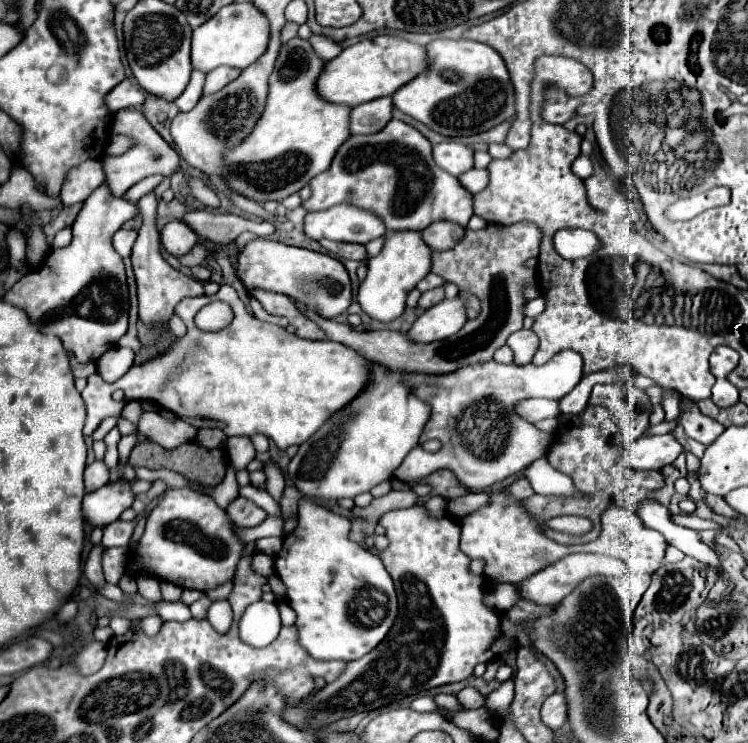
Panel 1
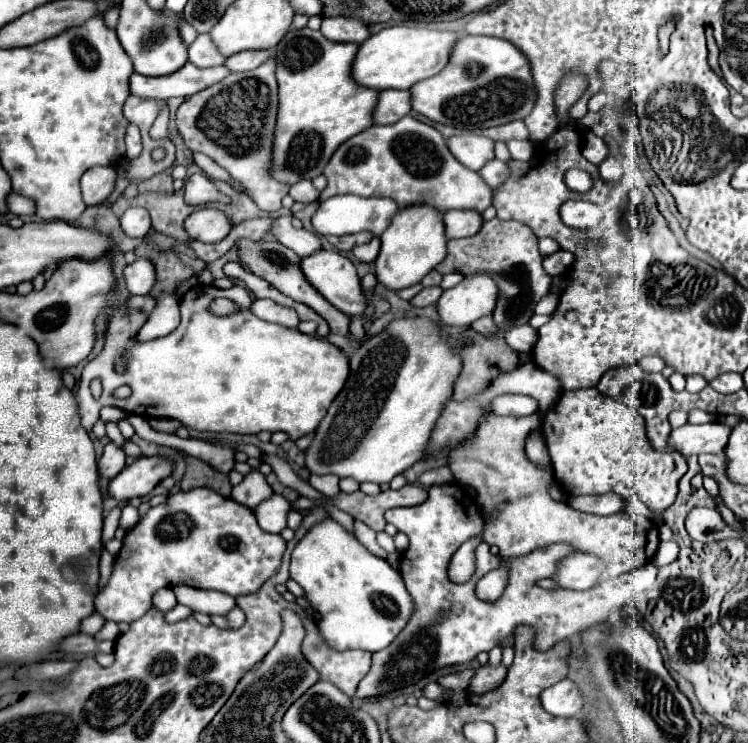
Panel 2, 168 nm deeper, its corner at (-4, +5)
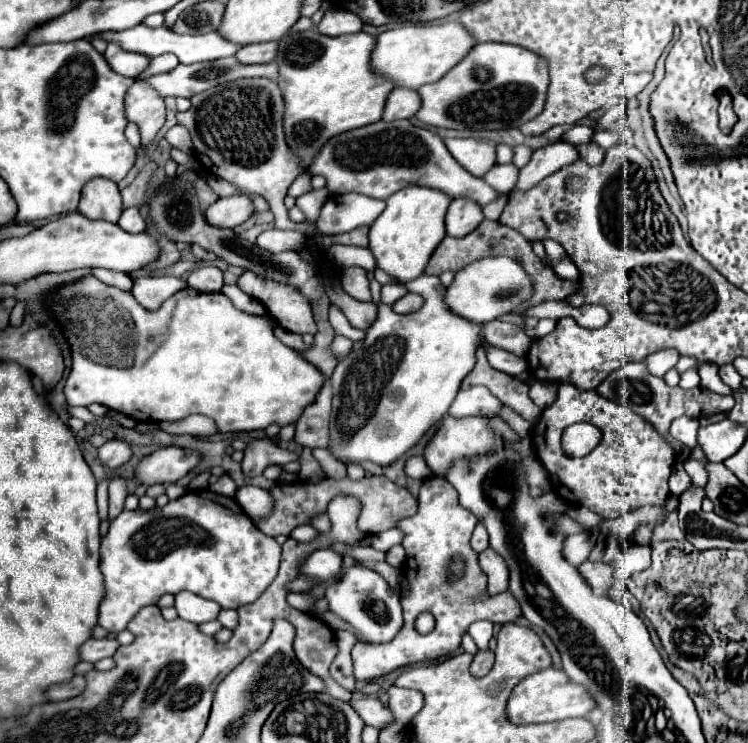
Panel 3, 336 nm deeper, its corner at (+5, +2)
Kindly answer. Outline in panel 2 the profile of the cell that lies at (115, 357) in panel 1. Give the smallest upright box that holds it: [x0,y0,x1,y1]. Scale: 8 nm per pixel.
[139,292,179,342]

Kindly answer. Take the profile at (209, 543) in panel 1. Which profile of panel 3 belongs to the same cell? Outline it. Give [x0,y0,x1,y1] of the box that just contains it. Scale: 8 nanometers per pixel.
[98,491,280,633]

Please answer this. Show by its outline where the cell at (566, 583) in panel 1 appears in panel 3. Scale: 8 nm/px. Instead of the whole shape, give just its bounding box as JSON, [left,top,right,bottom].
[580,561,612,589]

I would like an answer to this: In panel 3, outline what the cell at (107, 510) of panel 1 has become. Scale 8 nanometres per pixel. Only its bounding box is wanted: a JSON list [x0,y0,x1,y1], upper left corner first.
[134,447,200,485]

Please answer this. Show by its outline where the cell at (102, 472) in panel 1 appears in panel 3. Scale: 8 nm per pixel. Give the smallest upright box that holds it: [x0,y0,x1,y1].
[98,439,132,469]

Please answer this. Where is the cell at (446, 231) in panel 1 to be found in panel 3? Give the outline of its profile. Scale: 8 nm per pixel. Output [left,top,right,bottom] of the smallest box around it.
[446,199,482,237]

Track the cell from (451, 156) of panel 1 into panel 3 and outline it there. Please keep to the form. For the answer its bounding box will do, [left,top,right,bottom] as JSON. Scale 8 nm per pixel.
[444,139,496,177]

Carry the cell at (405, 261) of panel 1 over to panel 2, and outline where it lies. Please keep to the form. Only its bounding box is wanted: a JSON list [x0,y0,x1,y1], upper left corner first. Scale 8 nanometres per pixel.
[375,206,447,290]

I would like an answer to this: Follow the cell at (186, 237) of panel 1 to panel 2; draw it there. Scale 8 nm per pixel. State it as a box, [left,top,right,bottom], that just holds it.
[185,208,231,242]

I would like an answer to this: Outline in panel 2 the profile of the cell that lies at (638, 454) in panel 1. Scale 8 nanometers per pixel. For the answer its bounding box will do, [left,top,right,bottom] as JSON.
[671,422,731,456]

